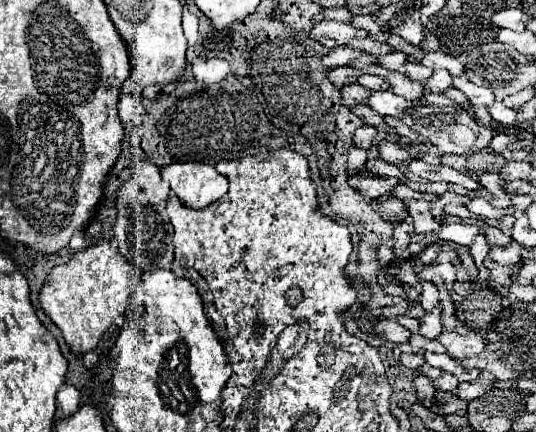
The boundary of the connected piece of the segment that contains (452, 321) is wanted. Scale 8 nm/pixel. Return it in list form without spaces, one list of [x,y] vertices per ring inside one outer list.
[[[434,281],[434,283],[436,283],[436,285],[438,285],[438,289],[440,289],[442,325],[444,325],[448,331],[458,331],[458,333],[474,331],[474,329],[470,329],[466,323],[462,323],[462,321],[458,319],[458,315],[454,313],[454,311],[456,311],[456,307],[454,307],[454,301],[452,301],[452,297],[450,297],[450,293],[448,293],[448,289],[446,289],[446,285],[444,285],[444,281]]]

